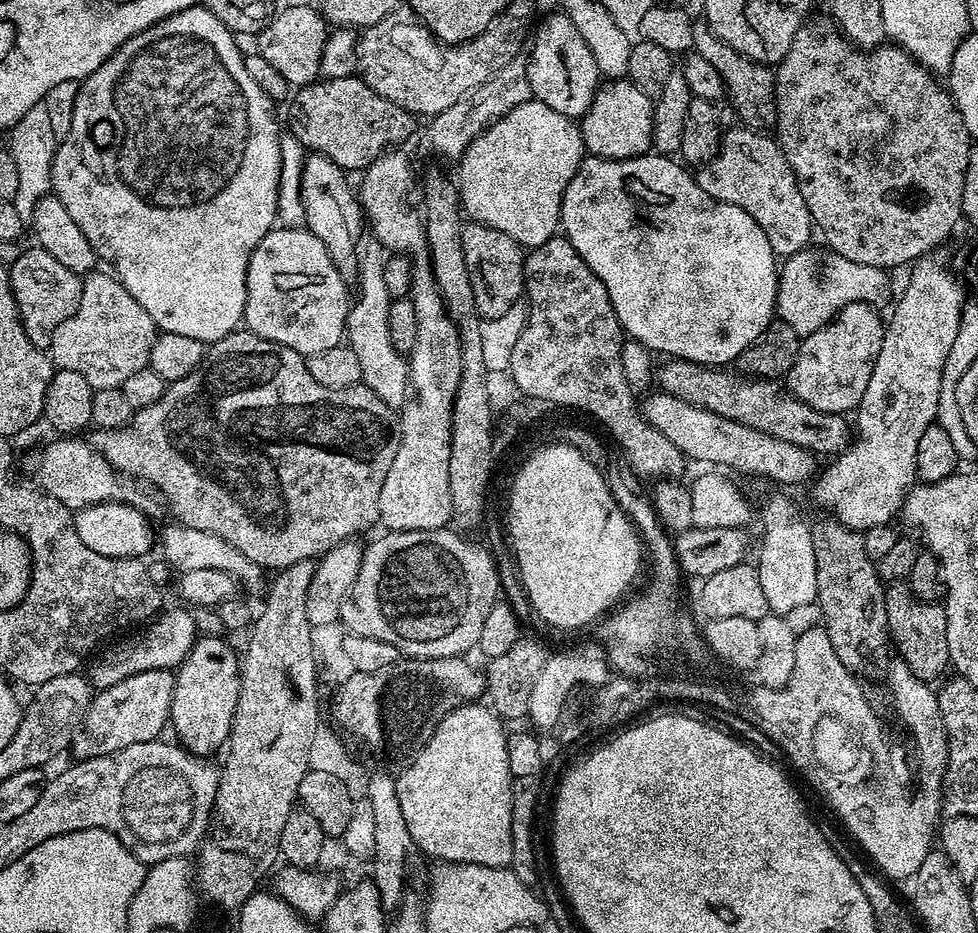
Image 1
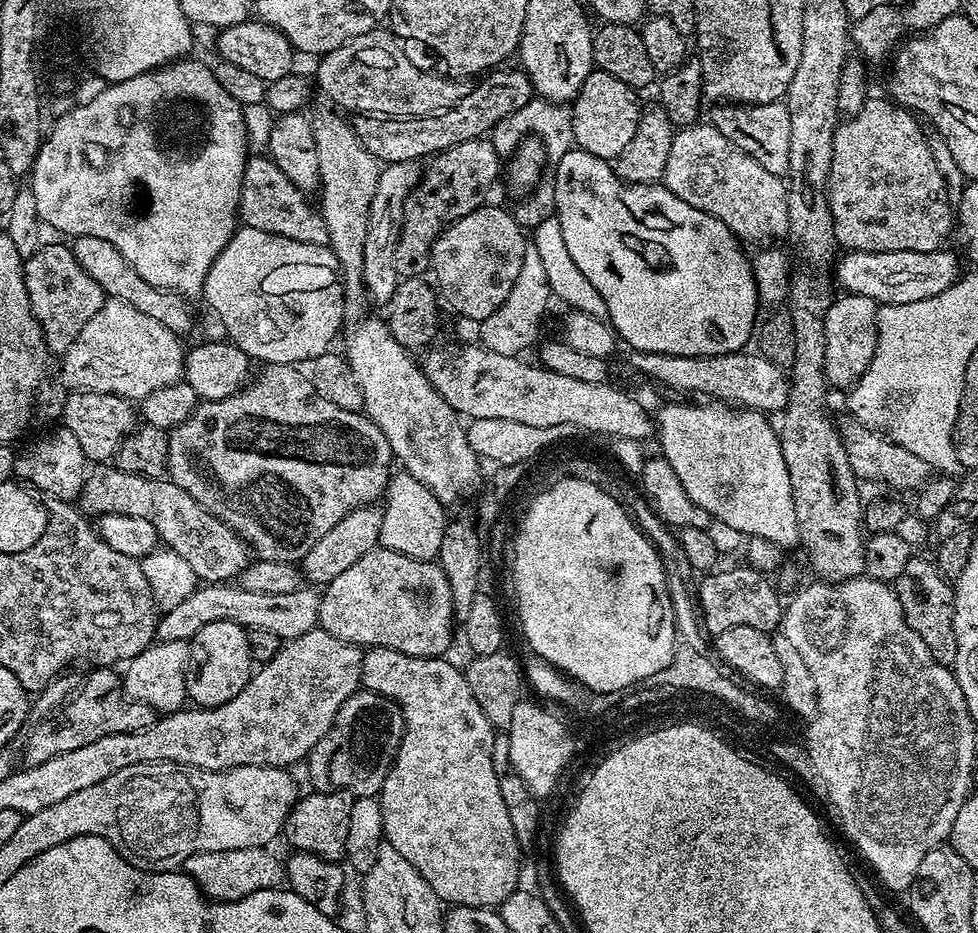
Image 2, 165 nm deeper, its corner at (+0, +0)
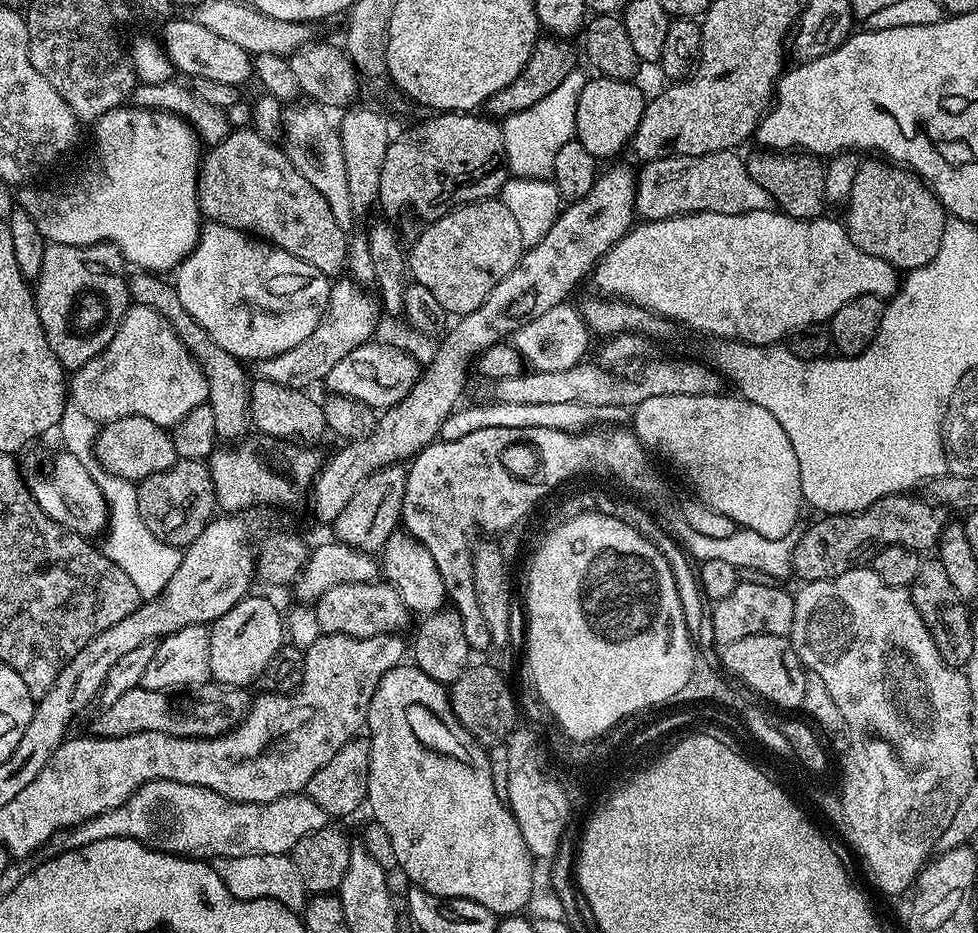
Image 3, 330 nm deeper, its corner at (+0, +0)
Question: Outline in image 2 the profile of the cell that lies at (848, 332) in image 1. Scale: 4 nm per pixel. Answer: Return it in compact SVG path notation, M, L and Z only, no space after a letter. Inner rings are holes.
M840 294L835 297L825 322L825 378L834 389L851 389L870 366L876 351L876 313L878 305L869 296Z

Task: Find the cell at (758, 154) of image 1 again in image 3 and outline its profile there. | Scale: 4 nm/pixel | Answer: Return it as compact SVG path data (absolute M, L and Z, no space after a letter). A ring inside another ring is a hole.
M729 150L705 156L665 156L662 160L645 163L639 169L636 182L635 215L650 221L690 212L746 214L771 209L770 194L750 178L747 163L736 155Z

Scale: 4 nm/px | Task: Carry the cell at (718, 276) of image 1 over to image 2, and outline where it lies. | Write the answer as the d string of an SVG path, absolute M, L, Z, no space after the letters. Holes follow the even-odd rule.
M573 147L562 158L555 161L556 173L550 176L554 186L554 215L562 226L562 238L566 241L566 250L570 250L570 258L574 258L574 266L586 274L590 286L602 294L602 302L606 302L608 311L607 322L612 325L612 331L621 341L629 344L629 349L638 352L653 352L654 354L674 354L675 356L717 356L739 352L745 347L747 340L754 336L754 325L757 323L756 308L760 304L760 296L756 293L756 275L752 272L750 256L740 249L741 241L736 233L725 226L721 220L714 218L709 212L690 206L690 202L682 202L663 183L655 184L625 184L616 176L616 169L611 163L594 154Z

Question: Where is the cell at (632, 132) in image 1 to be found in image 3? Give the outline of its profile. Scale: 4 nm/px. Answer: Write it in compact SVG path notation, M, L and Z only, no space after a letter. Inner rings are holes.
M597 75L589 79L588 85L578 98L575 139L579 140L582 146L586 146L586 150L596 157L597 161L604 162L607 156L618 155L632 143L632 135L642 122L646 103L646 96L634 85L635 83L626 80L612 80L608 76Z

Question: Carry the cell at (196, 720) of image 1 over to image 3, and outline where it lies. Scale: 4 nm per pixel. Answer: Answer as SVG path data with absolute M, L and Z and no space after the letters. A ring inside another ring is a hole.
M249 594L238 601L226 614L212 621L210 634L211 679L217 684L229 684L248 688L256 679L263 677L272 656L278 654L286 643L285 621L282 612L264 596Z

